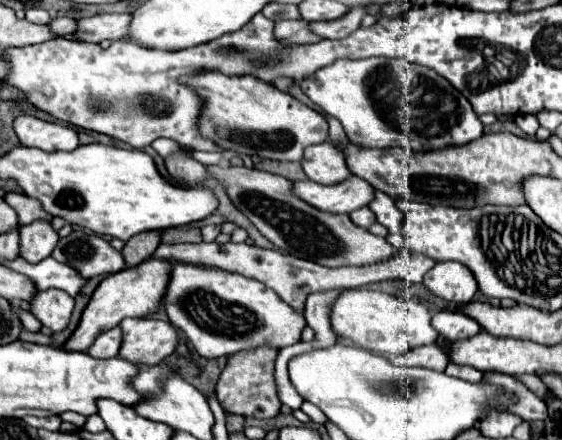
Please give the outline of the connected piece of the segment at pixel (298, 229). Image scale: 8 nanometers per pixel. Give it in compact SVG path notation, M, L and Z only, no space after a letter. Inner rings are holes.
M209 166L207 170L227 186L229 198L255 224L255 228L291 256L313 260L323 266L365 266L387 260L395 254L395 248L385 238L355 226L347 214L327 214L307 206L301 198L295 198L295 194L291 194L293 182L283 176L245 166Z

